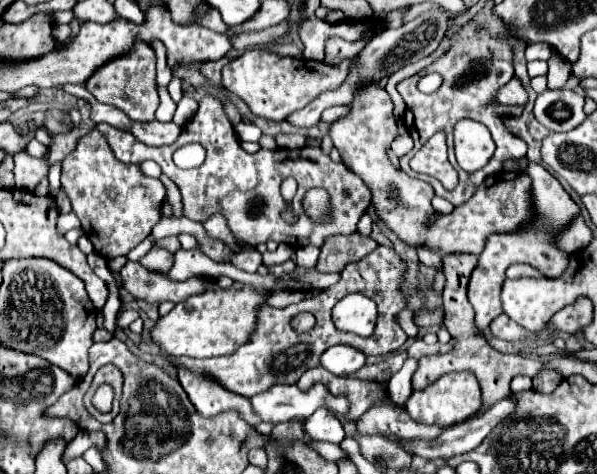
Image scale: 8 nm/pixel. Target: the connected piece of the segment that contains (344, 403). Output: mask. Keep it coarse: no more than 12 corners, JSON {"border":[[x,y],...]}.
{"border":[[277,384],[251,398],[263,422],[305,420],[319,408],[341,424],[349,420],[349,400],[323,384],[301,392]]}

